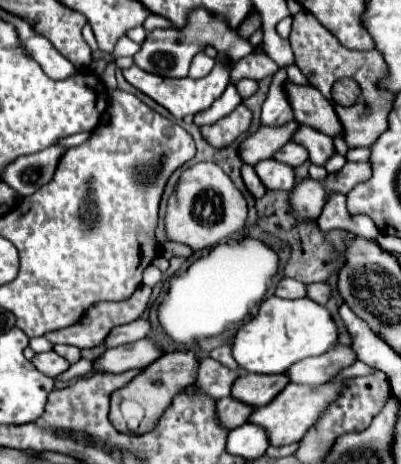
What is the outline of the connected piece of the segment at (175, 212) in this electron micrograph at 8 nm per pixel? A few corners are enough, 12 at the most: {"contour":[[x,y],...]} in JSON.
{"contour":[[216,162],[182,172],[170,240],[198,252],[238,232],[246,200]]}

